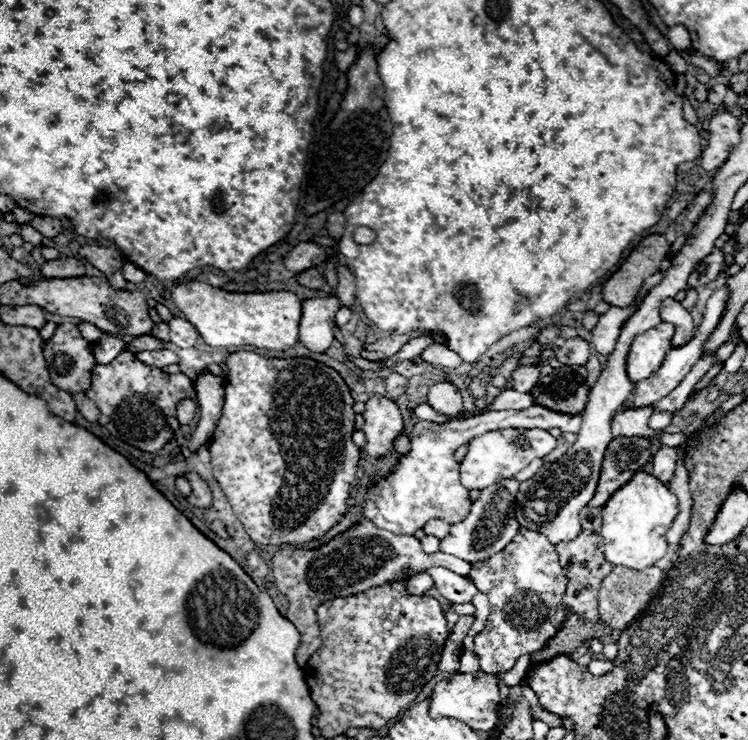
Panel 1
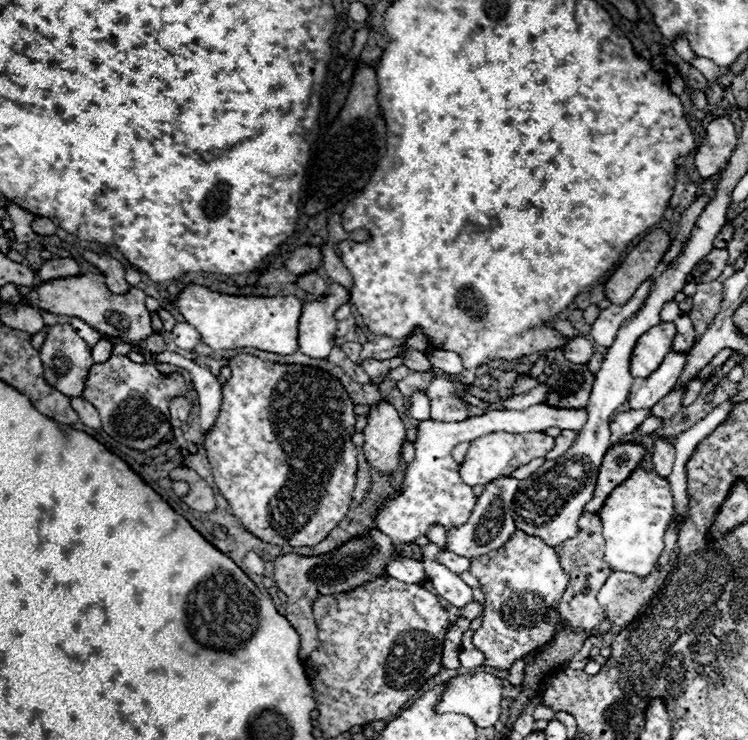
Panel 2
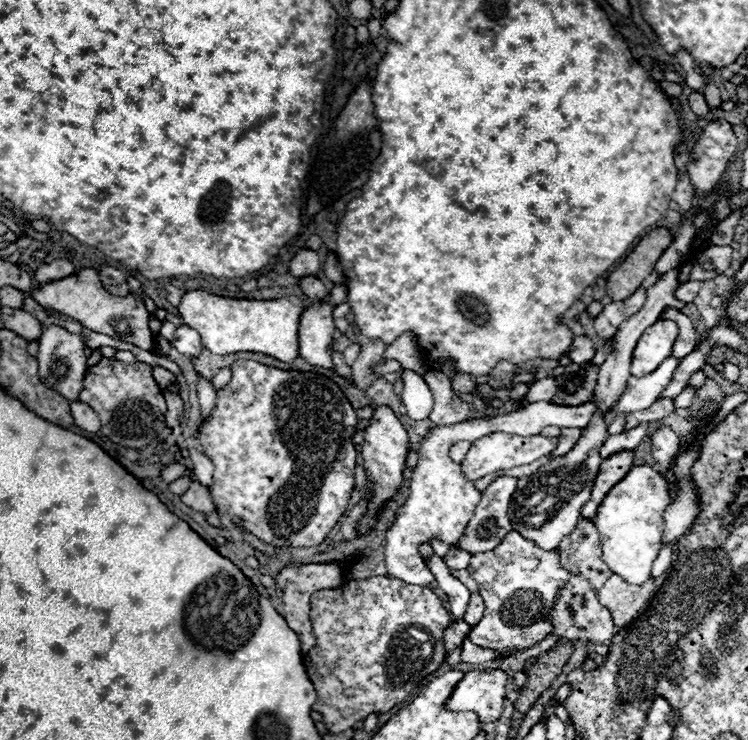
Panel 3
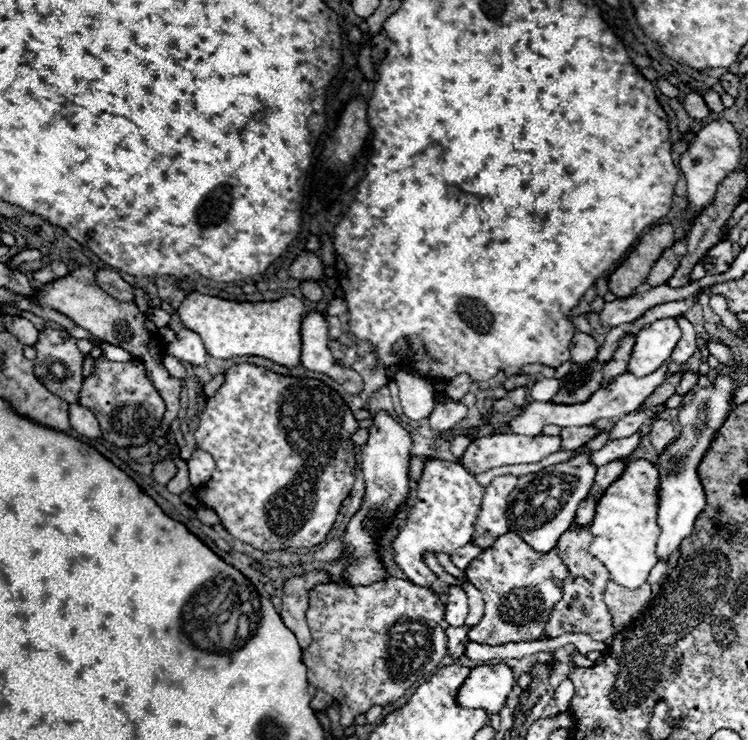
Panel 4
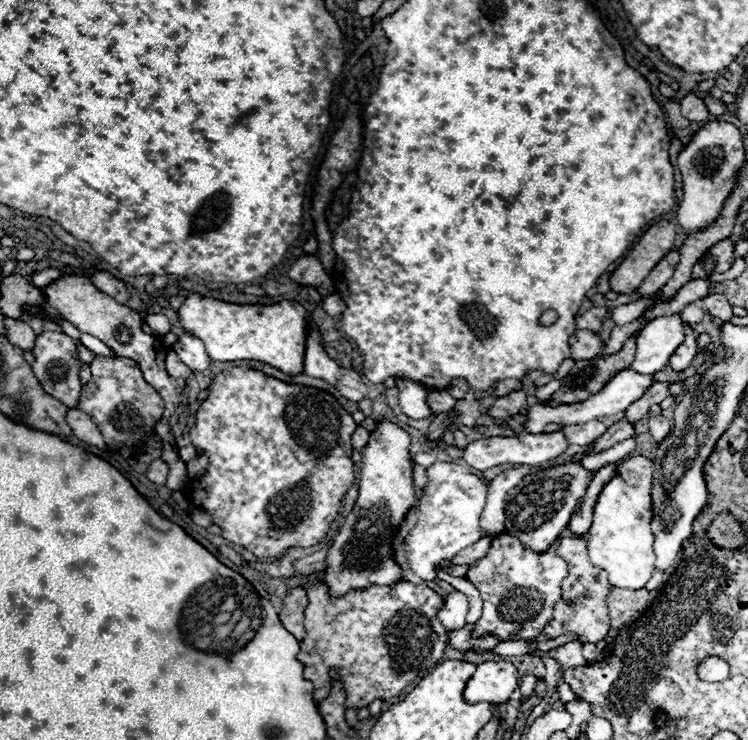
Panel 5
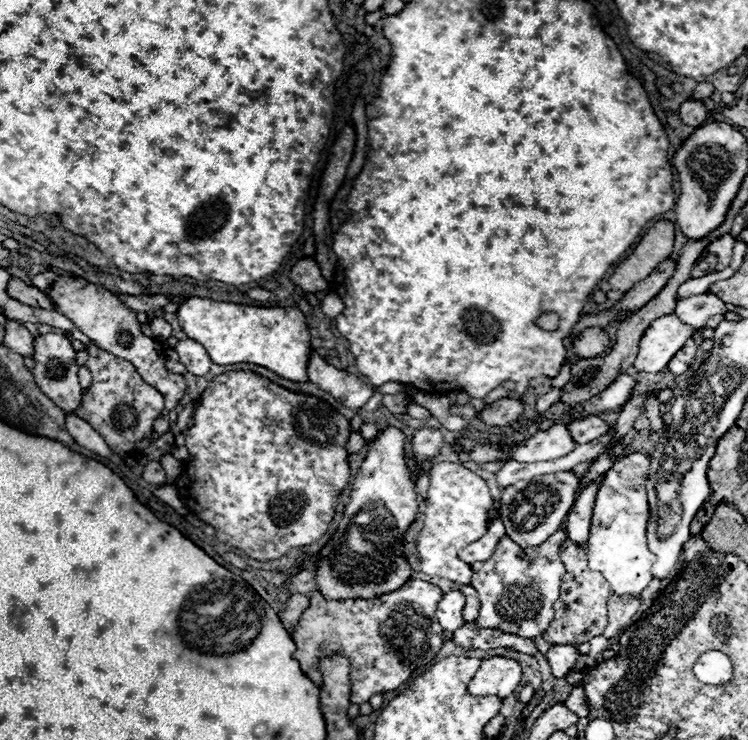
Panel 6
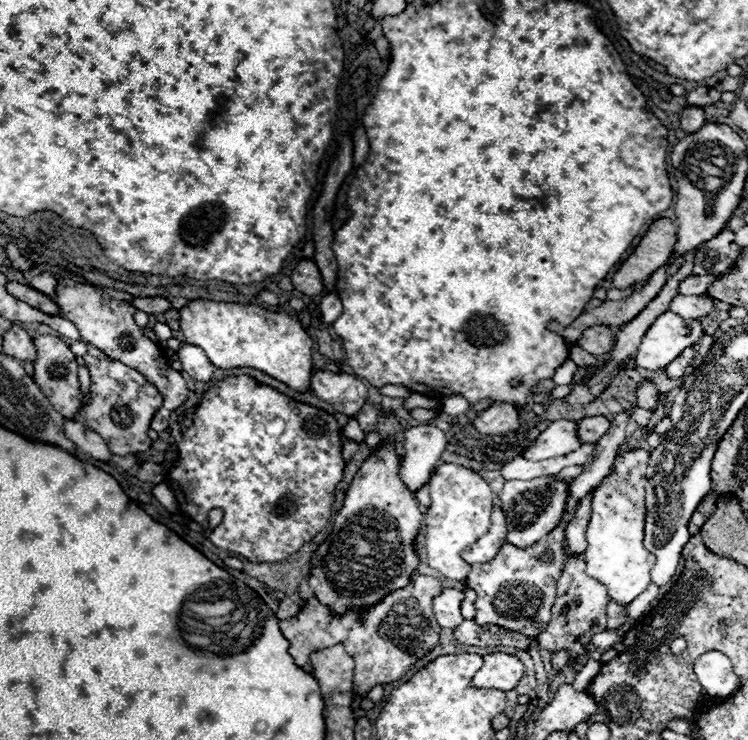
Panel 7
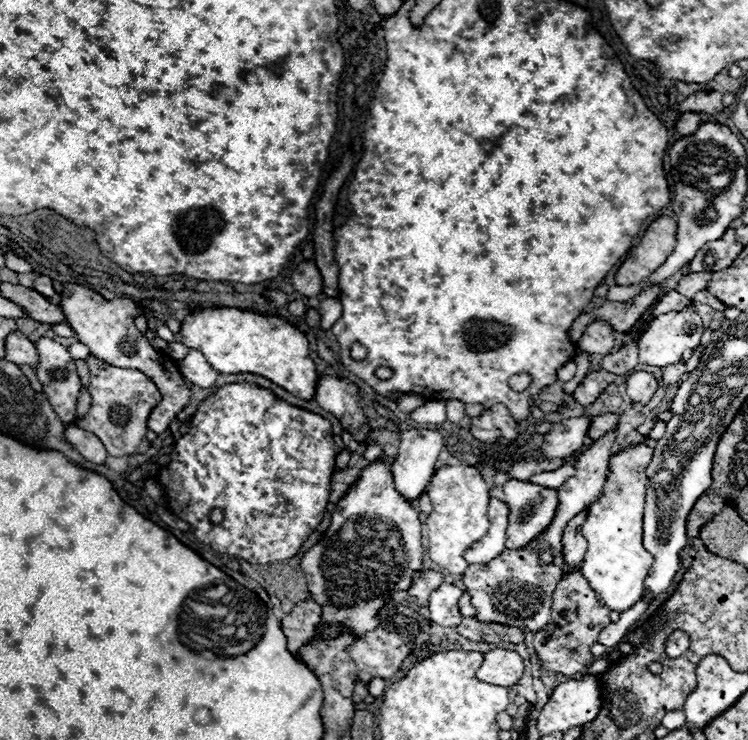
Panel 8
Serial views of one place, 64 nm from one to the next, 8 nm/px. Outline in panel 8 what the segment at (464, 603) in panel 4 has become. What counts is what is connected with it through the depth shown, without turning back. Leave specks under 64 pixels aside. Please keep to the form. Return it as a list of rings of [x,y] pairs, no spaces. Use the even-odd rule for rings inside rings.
[[[442,584],[436,592],[430,596],[430,616],[434,624],[443,627],[457,627],[462,622],[458,600],[462,596],[462,590],[454,584]]]

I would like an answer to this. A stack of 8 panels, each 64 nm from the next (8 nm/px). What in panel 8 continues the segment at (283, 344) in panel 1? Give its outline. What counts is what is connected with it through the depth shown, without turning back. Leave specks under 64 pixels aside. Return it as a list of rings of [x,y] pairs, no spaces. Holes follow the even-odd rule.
[[[208,306],[186,314],[180,336],[184,346],[204,352],[208,364],[222,374],[252,372],[272,380],[302,400],[310,400],[314,396],[318,374],[312,358],[308,356],[308,338],[280,316],[264,316],[230,306]]]

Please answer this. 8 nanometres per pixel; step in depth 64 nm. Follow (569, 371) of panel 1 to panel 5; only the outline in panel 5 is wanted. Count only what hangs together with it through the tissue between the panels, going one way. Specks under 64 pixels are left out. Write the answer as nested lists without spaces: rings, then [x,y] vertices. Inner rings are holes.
[[[632,336],[616,356],[602,360],[580,360],[572,366],[570,374],[562,380],[560,390],[552,396],[554,404],[584,402],[604,388],[604,384],[620,370],[630,368],[636,352],[636,336]]]

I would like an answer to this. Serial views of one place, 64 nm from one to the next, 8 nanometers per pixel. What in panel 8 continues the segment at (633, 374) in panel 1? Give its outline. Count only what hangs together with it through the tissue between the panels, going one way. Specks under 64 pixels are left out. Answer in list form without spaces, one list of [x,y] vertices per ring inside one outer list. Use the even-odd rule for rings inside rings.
[[[688,308],[684,312],[666,312],[666,314],[656,316],[648,324],[648,328],[644,330],[644,334],[642,334],[640,342],[638,342],[638,358],[640,358],[640,364],[664,368],[664,366],[670,366],[670,364],[680,362],[682,360],[682,354],[686,350],[694,350],[696,346],[700,346],[702,332],[704,332],[702,320],[700,320],[700,316],[692,308]]]

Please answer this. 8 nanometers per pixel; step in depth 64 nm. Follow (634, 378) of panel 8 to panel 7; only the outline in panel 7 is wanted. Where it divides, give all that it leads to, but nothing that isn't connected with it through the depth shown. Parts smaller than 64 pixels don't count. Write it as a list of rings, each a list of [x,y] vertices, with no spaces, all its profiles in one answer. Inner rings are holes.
[[[654,384],[640,386],[640,390],[636,394],[638,406],[640,408],[646,408],[646,410],[656,410],[656,398],[658,398],[658,390],[654,388]]]

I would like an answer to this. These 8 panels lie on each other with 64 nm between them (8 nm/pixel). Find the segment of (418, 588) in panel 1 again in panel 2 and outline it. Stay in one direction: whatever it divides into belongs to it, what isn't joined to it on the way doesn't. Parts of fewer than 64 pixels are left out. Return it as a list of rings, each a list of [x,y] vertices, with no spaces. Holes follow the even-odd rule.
[[[394,560],[394,562],[390,562],[388,576],[402,580],[406,584],[416,584],[416,582],[426,578],[422,562],[418,562],[418,560]]]

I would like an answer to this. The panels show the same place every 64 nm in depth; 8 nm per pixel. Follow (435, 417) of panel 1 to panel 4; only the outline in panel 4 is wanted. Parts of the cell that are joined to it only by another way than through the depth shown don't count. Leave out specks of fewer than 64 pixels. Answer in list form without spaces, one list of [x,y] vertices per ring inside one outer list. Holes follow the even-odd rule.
[[[400,370],[394,374],[394,382],[400,388],[400,404],[410,420],[428,418],[434,408],[434,388],[426,378]]]

